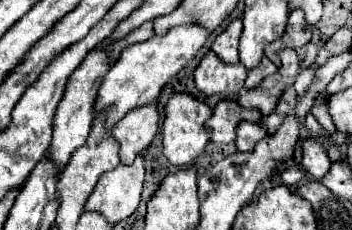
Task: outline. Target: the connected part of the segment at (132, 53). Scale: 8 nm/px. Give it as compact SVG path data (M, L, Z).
M186 23L186 25L178 25L172 27L166 35L152 35L148 41L142 43L134 43L130 47L126 47L118 61L112 65L112 69L108 71L108 75L104 77L104 83L100 85L98 91L98 99L96 99L96 111L104 111L106 107L114 105L112 111L106 113L106 123L108 123L108 131L110 127L120 121L130 109L142 107L144 103L150 103L154 99L158 99L162 87L180 71L188 65L190 59L194 59L194 55L202 49L202 45L208 41L210 31L206 27L202 27L200 23Z

